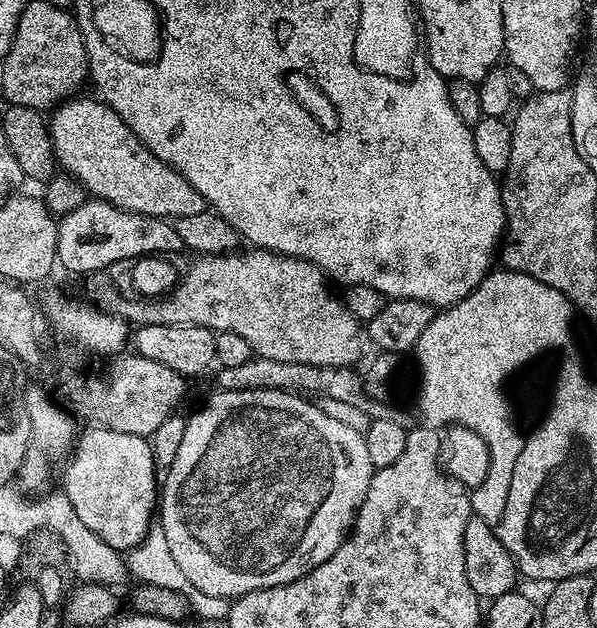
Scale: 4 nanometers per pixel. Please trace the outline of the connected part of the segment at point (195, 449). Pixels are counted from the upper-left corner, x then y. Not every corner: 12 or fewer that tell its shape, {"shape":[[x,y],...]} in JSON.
{"shape":[[226,389],[158,497],[211,597],[289,585],[348,536],[364,434]]}

